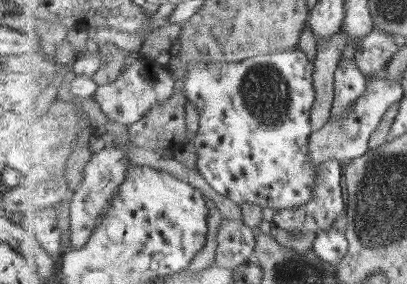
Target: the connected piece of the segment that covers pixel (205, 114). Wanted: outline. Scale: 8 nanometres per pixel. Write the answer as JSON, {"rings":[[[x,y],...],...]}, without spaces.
{"rings":[[[295,49],[291,52],[273,52],[253,56],[237,62],[215,61],[196,61],[188,65],[188,77],[186,77],[187,99],[191,101],[200,114],[199,129],[194,138],[194,145],[198,153],[198,170],[204,179],[219,194],[228,197],[237,204],[248,203],[257,204],[261,207],[270,207],[274,210],[286,210],[300,205],[305,205],[313,197],[313,188],[316,186],[316,177],[320,172],[321,163],[314,163],[314,159],[309,157],[310,137],[313,133],[311,125],[311,109],[317,101],[313,74],[315,71],[315,60],[311,62],[309,57]]]}

